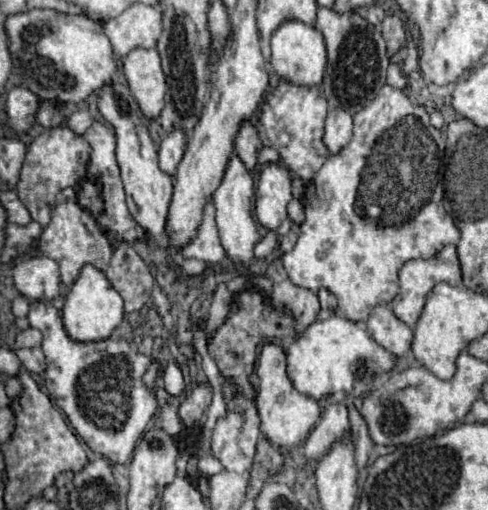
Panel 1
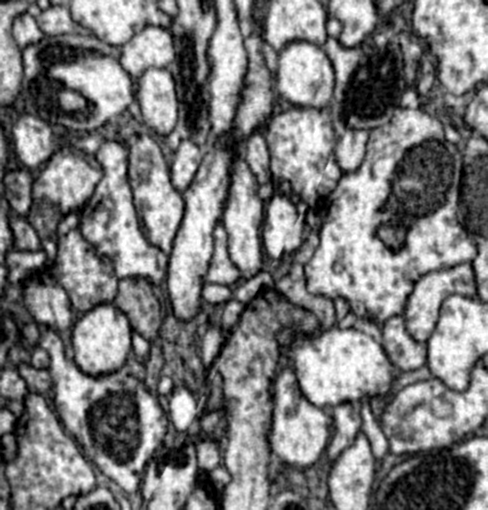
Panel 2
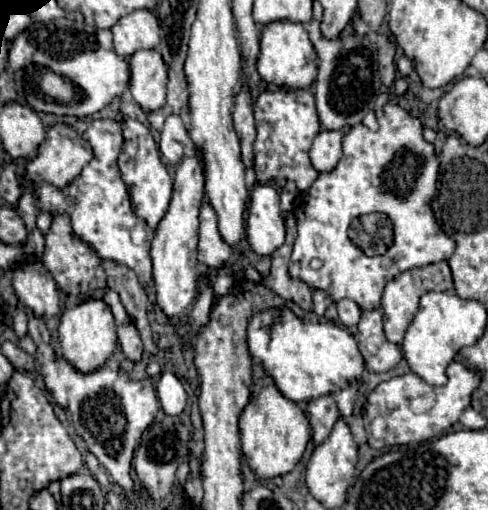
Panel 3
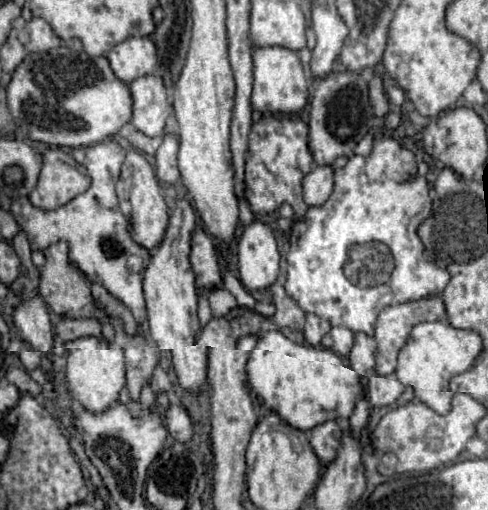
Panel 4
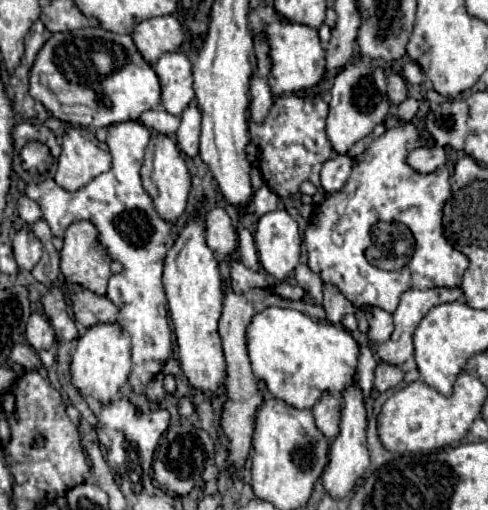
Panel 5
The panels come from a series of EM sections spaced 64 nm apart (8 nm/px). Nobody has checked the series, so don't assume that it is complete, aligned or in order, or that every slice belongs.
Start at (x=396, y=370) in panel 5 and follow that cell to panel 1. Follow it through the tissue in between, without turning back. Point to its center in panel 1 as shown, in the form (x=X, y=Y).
(x=385, y=328)

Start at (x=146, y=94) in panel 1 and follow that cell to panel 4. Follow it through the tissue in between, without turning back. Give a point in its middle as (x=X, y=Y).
(x=151, y=110)

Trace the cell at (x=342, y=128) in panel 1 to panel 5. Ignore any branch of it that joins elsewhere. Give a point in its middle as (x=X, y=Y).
(x=335, y=174)

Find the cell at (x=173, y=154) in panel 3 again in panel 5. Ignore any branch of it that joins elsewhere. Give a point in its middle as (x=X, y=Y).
(x=189, y=133)

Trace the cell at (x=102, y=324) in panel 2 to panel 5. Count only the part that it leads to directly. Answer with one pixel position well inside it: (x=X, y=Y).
(x=101, y=364)

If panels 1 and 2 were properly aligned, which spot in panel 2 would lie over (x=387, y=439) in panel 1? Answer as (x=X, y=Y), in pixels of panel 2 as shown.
(x=404, y=451)

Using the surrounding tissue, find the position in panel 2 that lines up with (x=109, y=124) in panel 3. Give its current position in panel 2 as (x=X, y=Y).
(x=122, y=140)

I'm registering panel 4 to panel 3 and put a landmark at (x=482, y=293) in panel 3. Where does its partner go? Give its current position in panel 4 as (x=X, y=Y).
(x=477, y=322)

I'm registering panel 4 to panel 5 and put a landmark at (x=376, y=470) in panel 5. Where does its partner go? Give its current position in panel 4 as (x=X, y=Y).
(x=370, y=489)

